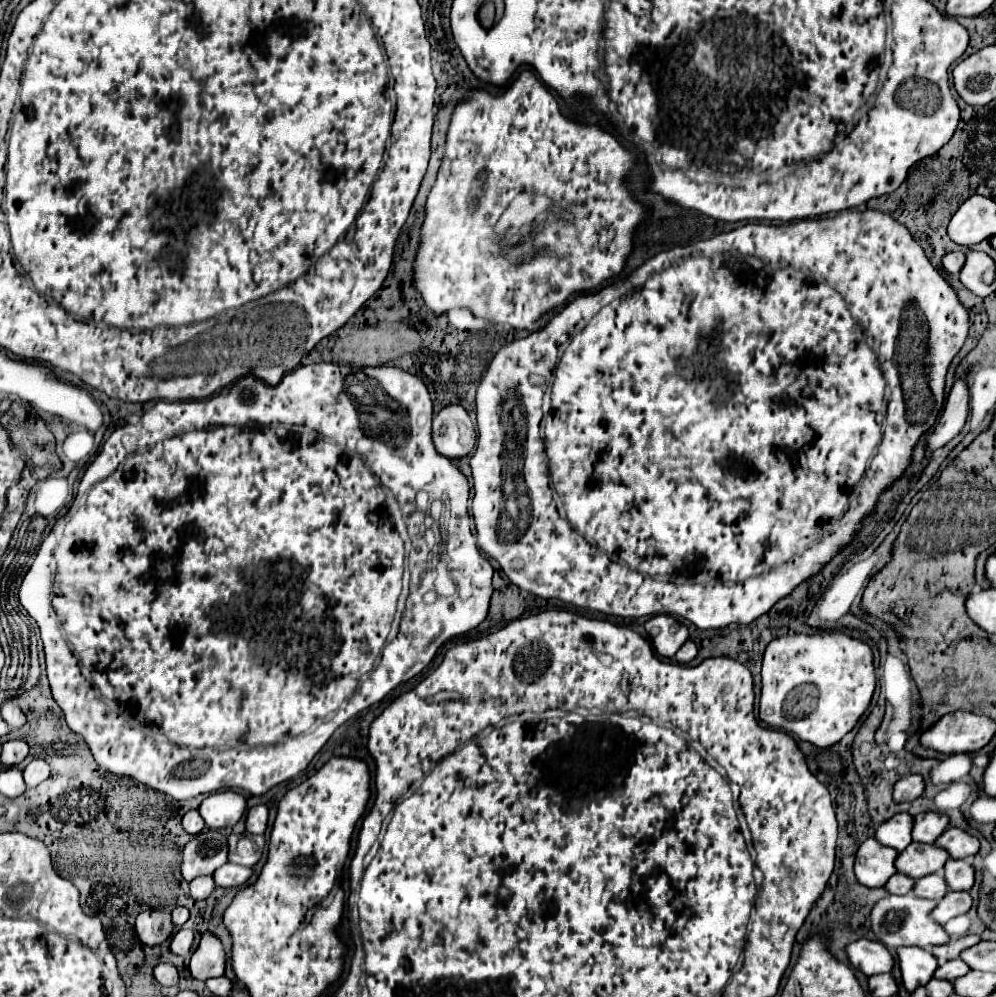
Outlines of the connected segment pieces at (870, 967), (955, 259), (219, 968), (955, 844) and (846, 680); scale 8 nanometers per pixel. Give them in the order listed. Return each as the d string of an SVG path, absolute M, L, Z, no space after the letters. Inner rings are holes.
M859 939L853 941L845 947L849 961L855 969L859 969L865 975L877 975L877 973L887 973L893 967L893 957L885 949L883 943L879 941L869 941L869 939Z
M953 251L953 253L943 255L943 267L949 273L959 273L959 269L963 267L963 261L965 261L965 253L963 251Z
M205 933L201 937L199 947L191 955L189 969L193 979L199 979L199 981L221 977L225 973L225 951L221 947L221 941L215 935Z
M955 827L945 829L945 831L937 837L935 845L941 847L941 849L945 849L951 859L973 857L973 855L979 851L979 839L973 837L973 835L969 835L969 833L963 831L963 829L955 829Z
M819 633L819 635L789 635L773 639L763 657L761 671L761 701L759 719L769 727L783 729L801 741L809 741L815 747L829 747L843 739L853 729L857 719L865 713L875 689L873 653L871 647L843 633Z

